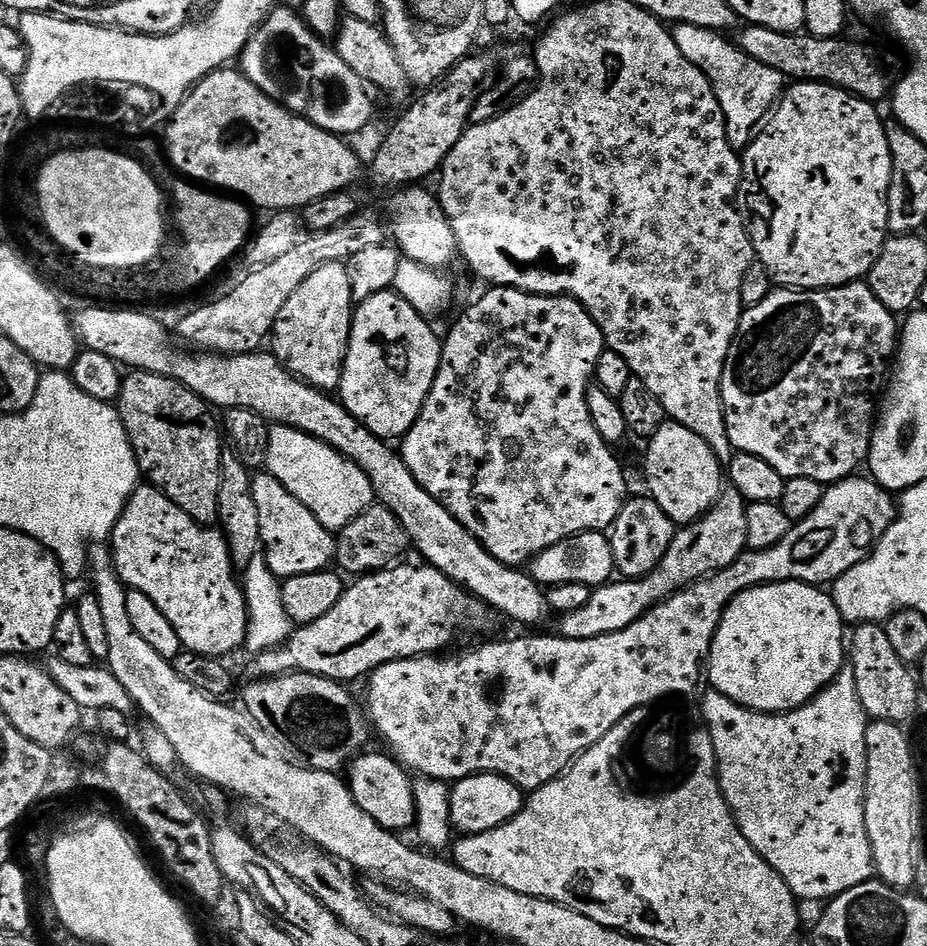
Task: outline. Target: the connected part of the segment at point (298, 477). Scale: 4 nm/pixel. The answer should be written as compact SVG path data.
M272 424L267 429L266 471L278 478L278 482L282 482L282 486L286 486L286 490L290 490L290 494L306 505L318 522L333 534L371 508L376 500L370 478L355 462L323 440L299 432L297 428L287 428L285 424Z

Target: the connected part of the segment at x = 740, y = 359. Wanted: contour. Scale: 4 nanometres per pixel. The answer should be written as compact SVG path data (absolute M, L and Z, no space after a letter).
M864 282L823 290L773 290L753 308L744 308L740 337L728 352L720 383L733 449L770 462L785 481L814 478L827 486L857 475L868 458L878 401L898 351L896 320Z

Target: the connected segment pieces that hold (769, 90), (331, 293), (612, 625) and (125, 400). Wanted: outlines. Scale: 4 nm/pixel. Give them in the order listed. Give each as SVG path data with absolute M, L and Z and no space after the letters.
M676 24L671 29L671 34L678 50L682 50L684 57L698 66L698 70L702 70L704 77L712 84L714 94L722 106L722 114L728 127L728 140L732 147L737 150L747 149L754 139L754 133L777 107L786 88L786 78L778 70L748 55L743 47L736 45L735 48L719 32L695 28L693 24Z
M336 261L326 262L290 294L290 302L282 306L282 314L278 314L274 335L270 340L270 348L277 360L288 371L313 384L315 388L336 390L340 387L340 374L344 367L344 359L348 353L348 339L352 333L352 314L354 301L350 294L350 274L347 263Z
M725 487L720 499L708 513L692 524L683 525L677 531L670 542L670 550L666 550L662 562L658 562L650 575L641 576L639 580L620 578L600 585L593 591L590 602L582 606L582 610L566 612L559 617L559 635L565 640L589 640L626 630L626 626L641 620L651 608L655 608L675 592L730 566L748 548L748 535L744 529L745 511L743 494L737 488Z
M132 370L124 376L124 388L120 391L118 411L124 429L128 431L128 439L136 451L140 461L140 470L148 476L155 487L172 499L186 514L190 514L198 523L212 526L220 519L220 461L224 459L225 449L220 448L220 432L222 424L216 421L217 413L213 405L198 394L194 394L185 384L159 376L153 372Z

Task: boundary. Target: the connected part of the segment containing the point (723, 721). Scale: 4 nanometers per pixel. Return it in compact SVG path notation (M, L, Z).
M850 666L841 668L835 680L807 704L803 704L800 708L793 708L791 712L779 714L754 712L750 708L736 704L718 691L708 690L708 693L706 692L703 693L705 696L702 720L706 725L707 732L712 736L712 745L716 755L716 775L720 778L720 789L724 795L724 801L728 804L728 809L731 810L736 825L740 828L740 833L748 839L750 846L754 846L754 850L758 850L760 857L784 879L786 886L790 886L790 890L796 895L797 901L820 900L819 902L827 902L832 897L842 894L862 882L873 879L872 847L870 846L870 834L866 834L866 810L864 809L864 791L868 781L866 732L870 717L864 711L862 702L858 698L858 686L854 678L854 670Z

